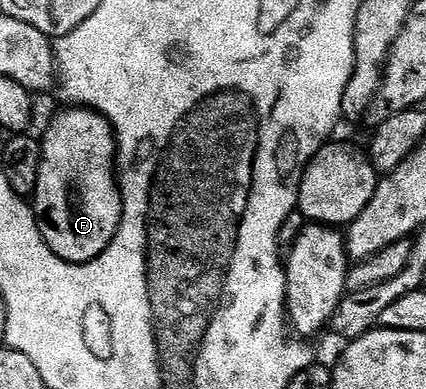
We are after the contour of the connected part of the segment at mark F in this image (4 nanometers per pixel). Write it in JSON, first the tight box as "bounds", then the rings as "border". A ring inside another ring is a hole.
{"bounds":[33,105,123,263],"border":[[[71,105],[66,109],[68,111],[61,112],[41,135],[43,160],[33,196],[33,210],[42,220],[39,232],[57,257],[66,263],[88,263],[109,246],[123,220],[123,192],[117,178],[117,144],[115,131],[104,115],[90,107]]]}

